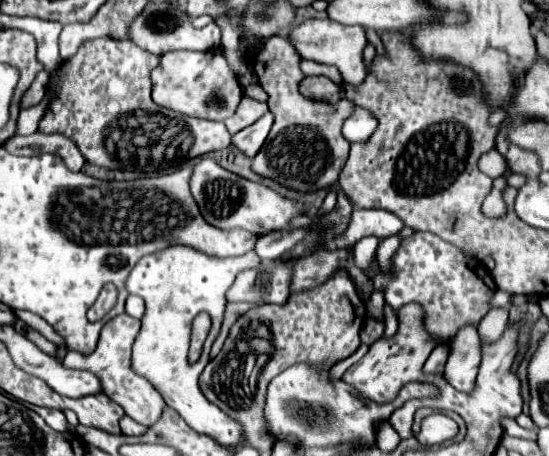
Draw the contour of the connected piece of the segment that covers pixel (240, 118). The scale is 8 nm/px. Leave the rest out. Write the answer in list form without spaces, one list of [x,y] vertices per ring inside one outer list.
[[[243,97],[237,111],[231,117],[227,117],[227,121],[223,121],[223,123],[229,129],[229,133],[235,135],[237,131],[241,131],[241,129],[249,127],[251,123],[255,123],[267,109],[269,109],[267,103],[259,103],[251,97]]]

